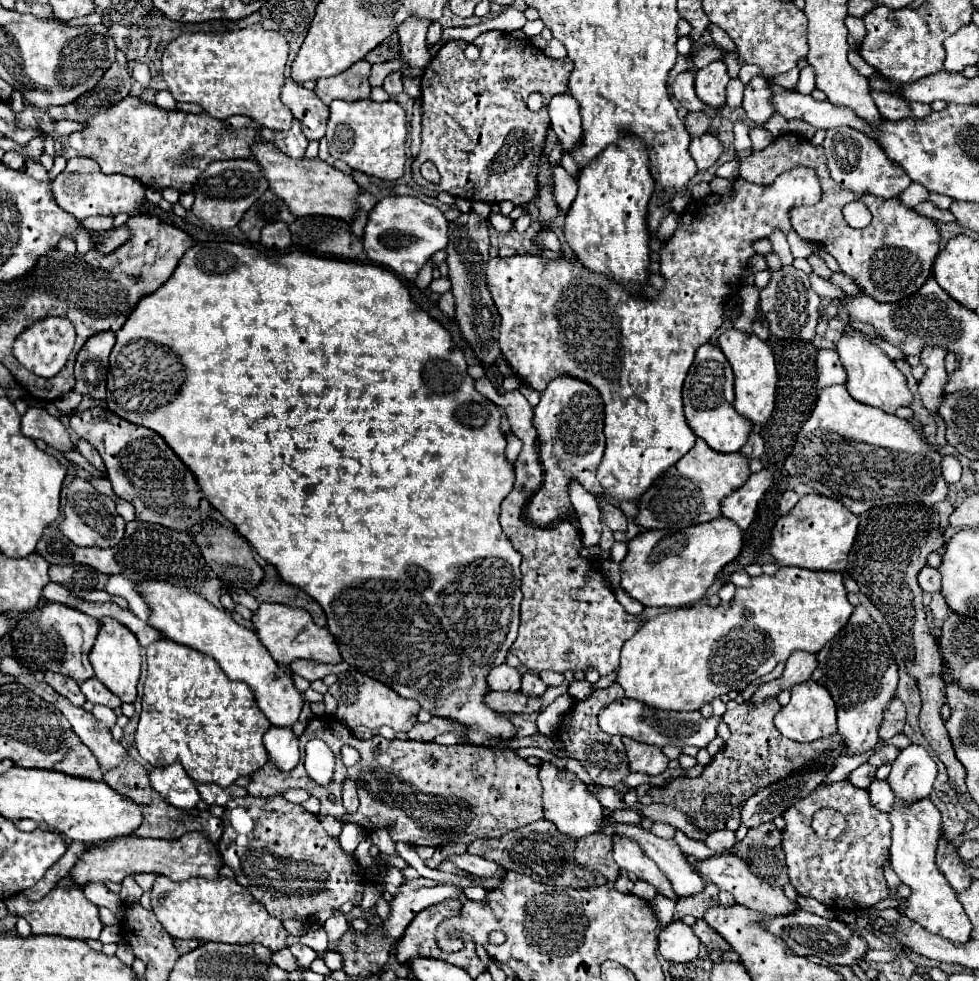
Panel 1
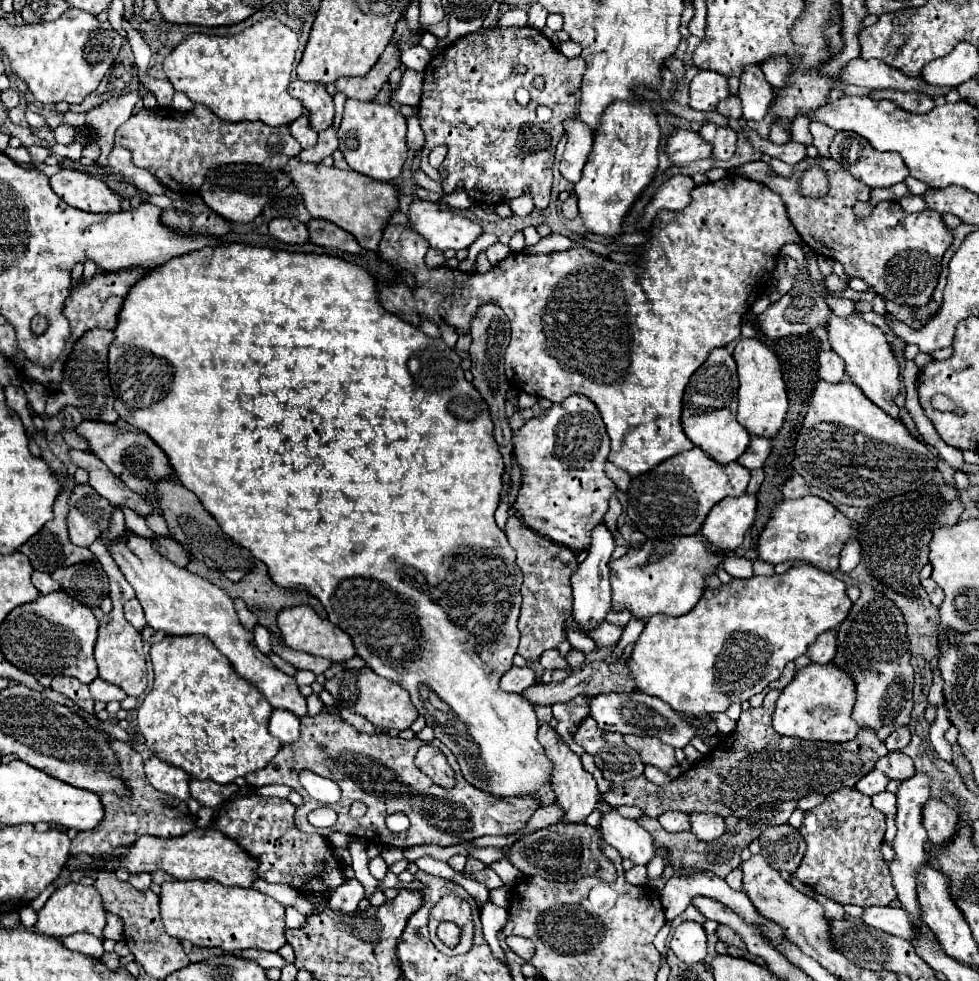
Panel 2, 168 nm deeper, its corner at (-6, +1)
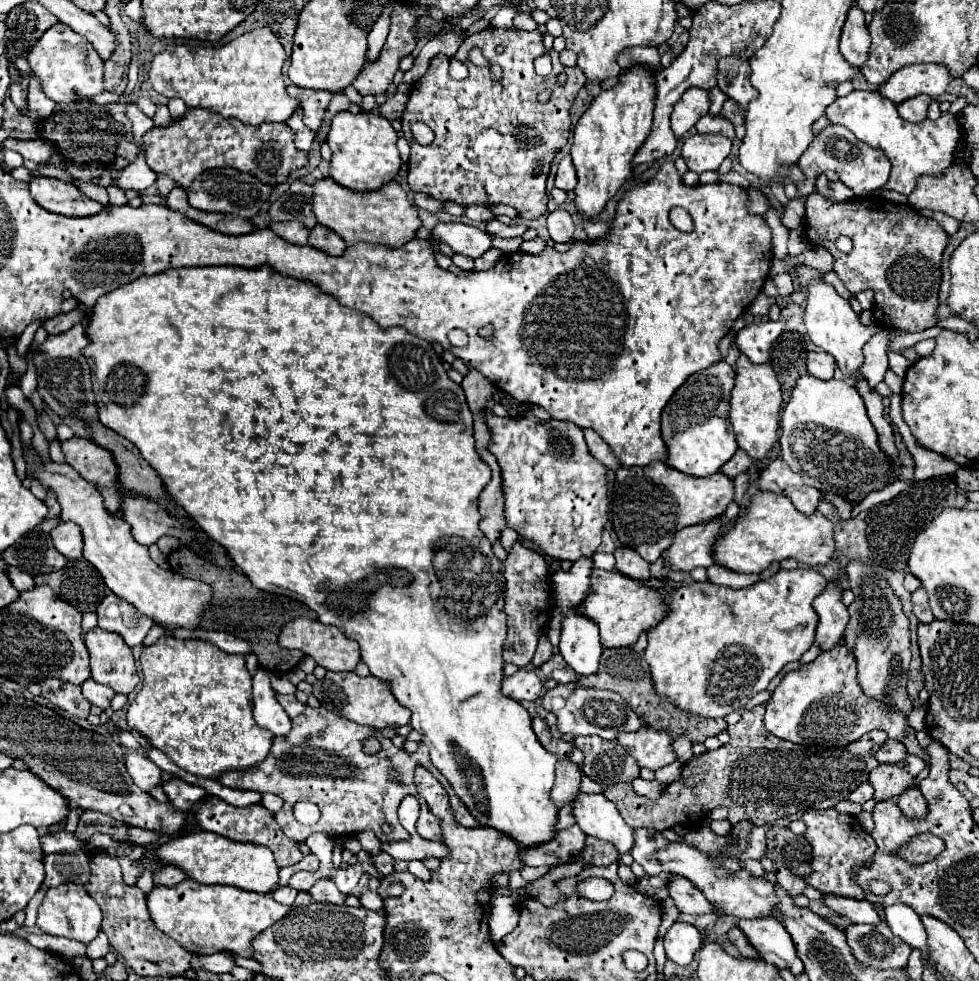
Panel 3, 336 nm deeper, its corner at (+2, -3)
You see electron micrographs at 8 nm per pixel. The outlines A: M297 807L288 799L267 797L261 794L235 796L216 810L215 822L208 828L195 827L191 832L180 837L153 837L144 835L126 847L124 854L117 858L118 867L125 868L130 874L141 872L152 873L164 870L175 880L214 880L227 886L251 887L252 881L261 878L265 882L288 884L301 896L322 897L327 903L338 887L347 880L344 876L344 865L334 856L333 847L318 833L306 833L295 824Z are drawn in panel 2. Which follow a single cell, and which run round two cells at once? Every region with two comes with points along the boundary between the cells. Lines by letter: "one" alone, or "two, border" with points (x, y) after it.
A: two, border (213, 825), (223, 834), (227, 835), (255, 861), (256, 867), (254, 871), (259, 876)

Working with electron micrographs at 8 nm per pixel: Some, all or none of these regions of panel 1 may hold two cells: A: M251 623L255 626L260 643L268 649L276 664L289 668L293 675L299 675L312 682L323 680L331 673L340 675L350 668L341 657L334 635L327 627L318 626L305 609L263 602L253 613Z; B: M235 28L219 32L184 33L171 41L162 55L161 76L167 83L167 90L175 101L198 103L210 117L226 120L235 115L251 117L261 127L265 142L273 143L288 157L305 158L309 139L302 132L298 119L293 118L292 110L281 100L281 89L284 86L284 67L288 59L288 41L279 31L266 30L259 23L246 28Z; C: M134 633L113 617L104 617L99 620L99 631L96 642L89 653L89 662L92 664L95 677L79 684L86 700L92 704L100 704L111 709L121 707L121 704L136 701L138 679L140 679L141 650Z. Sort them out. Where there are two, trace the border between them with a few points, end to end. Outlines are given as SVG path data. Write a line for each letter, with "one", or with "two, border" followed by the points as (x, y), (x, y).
A: two, border (342, 661), (326, 663), (306, 658), (297, 658), (292, 660), (286, 667)
B: two, border (293, 118), (290, 125), (282, 130), (261, 128)
C: two, border (95, 675), (109, 688), (122, 702)

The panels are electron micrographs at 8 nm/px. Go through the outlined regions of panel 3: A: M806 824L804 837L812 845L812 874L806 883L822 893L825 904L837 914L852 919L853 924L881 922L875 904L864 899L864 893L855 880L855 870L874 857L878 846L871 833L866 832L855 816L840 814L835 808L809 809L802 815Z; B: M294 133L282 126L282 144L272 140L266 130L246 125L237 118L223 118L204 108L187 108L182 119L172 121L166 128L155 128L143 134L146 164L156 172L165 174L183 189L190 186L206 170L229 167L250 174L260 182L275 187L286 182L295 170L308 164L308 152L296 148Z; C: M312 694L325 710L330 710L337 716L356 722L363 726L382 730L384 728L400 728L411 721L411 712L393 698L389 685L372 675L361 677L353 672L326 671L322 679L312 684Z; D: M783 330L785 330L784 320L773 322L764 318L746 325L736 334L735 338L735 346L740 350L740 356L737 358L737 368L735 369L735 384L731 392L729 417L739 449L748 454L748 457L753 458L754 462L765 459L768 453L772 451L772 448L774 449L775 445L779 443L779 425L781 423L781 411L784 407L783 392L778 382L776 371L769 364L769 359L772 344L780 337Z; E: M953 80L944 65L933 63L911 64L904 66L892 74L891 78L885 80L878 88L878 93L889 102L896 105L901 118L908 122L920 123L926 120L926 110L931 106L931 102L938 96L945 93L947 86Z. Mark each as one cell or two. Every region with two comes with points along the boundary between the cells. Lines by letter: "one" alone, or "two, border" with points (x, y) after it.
A: two, border (822, 893), (829, 892), (863, 899)
B: one
C: one
D: two, border (740, 354), (753, 363), (768, 363)
E: two, border (935, 98), (927, 94), (918, 94), (904, 99), (896, 106)

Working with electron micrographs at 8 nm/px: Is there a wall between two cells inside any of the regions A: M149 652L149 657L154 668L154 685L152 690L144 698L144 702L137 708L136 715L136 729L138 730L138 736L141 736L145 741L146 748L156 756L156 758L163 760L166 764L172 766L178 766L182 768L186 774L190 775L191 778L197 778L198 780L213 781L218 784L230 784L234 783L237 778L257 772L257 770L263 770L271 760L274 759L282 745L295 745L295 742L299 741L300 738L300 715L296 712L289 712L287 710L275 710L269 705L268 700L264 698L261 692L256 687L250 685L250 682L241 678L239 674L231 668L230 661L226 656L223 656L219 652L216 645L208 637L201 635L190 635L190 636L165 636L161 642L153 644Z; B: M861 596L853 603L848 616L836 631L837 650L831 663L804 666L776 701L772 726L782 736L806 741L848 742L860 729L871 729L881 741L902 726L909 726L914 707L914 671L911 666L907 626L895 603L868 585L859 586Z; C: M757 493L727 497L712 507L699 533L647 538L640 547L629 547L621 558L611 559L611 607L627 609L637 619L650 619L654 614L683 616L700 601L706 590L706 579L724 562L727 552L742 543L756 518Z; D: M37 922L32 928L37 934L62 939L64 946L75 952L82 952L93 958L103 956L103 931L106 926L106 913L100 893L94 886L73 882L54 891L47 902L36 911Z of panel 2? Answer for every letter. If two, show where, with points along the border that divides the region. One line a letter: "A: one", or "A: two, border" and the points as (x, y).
A: two, border (273, 709), (269, 716), (267, 728), (283, 744)
B: two, border (830, 663), (841, 669), (852, 680), (855, 697), (852, 702), (850, 717), (861, 728)
C: two, border (699, 532), (713, 547), (725, 553)
D: two, border (61, 938), (77, 932), (86, 932), (102, 939)

